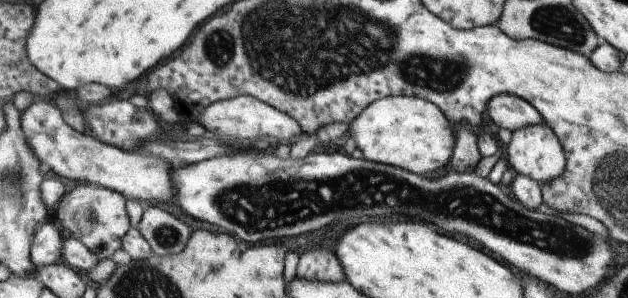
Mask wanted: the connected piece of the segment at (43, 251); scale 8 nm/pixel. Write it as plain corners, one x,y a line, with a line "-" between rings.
43,223
35,230
29,251
35,270
43,265
62,262
60,247
63,236
67,234
51,223

